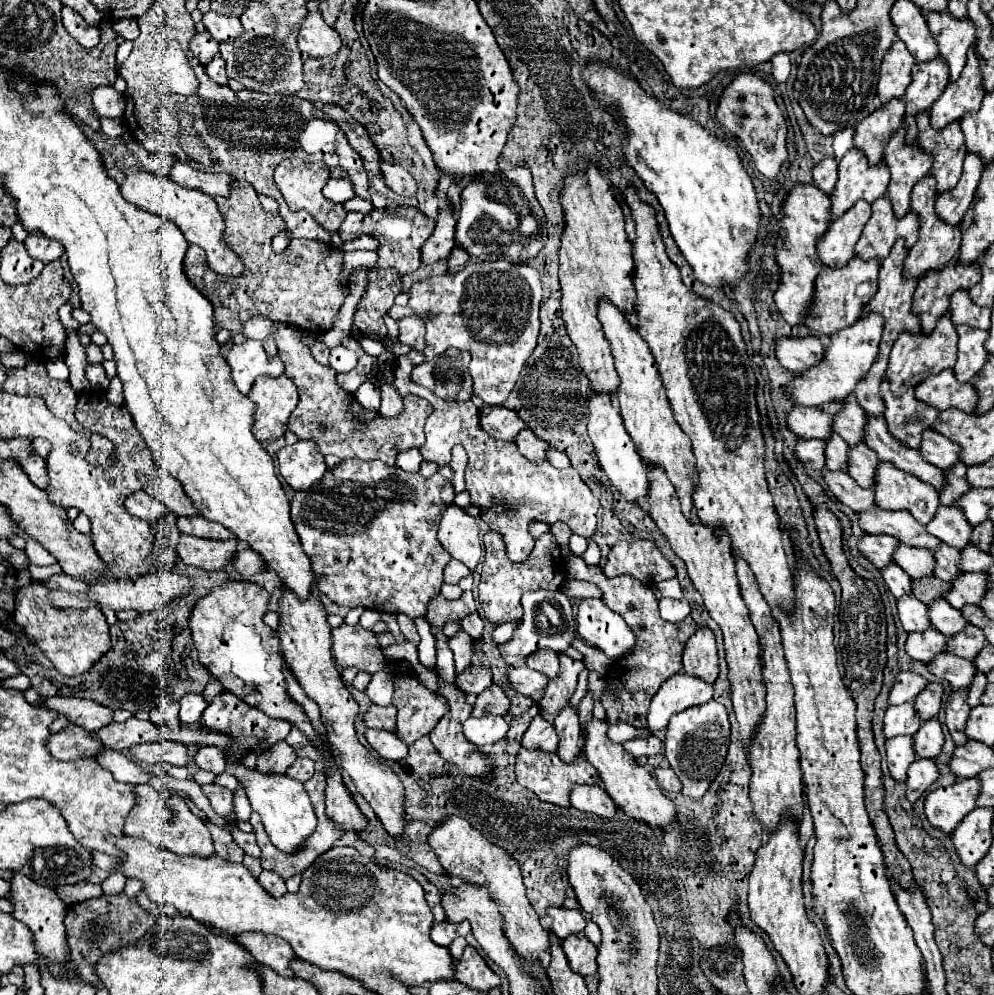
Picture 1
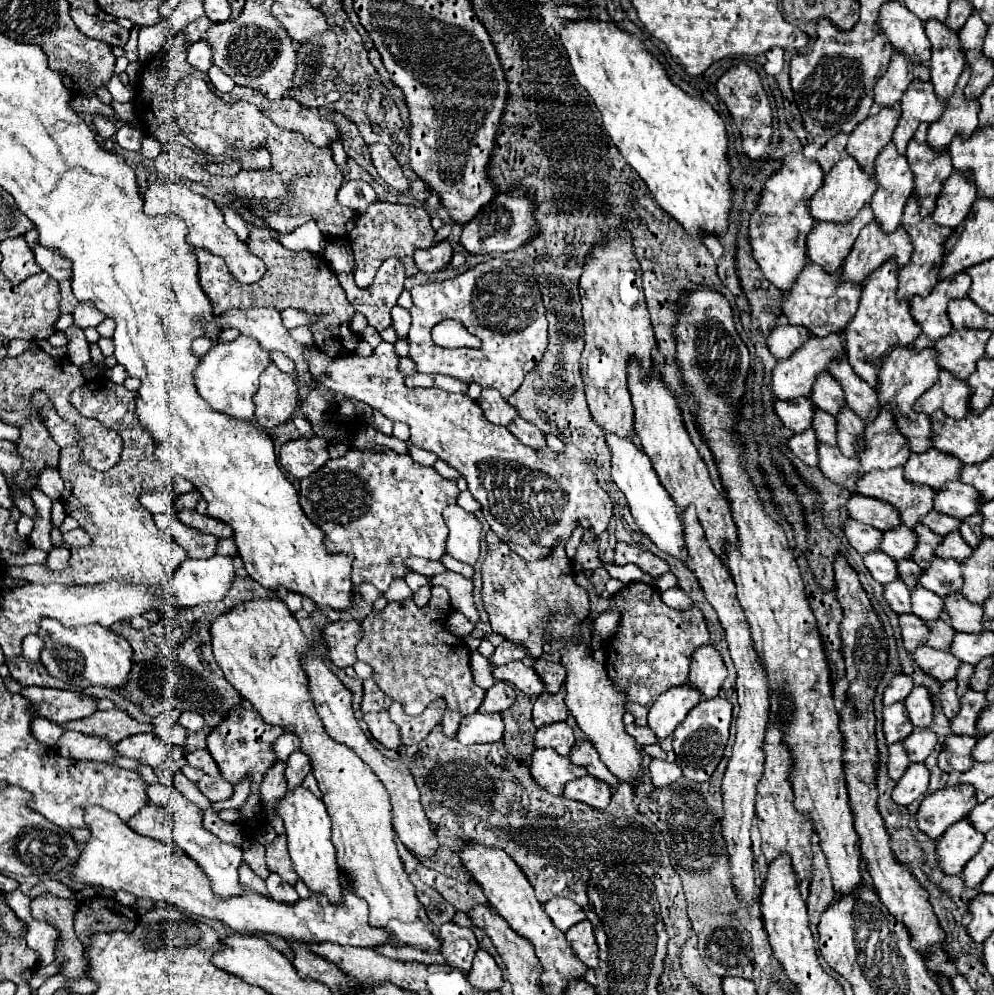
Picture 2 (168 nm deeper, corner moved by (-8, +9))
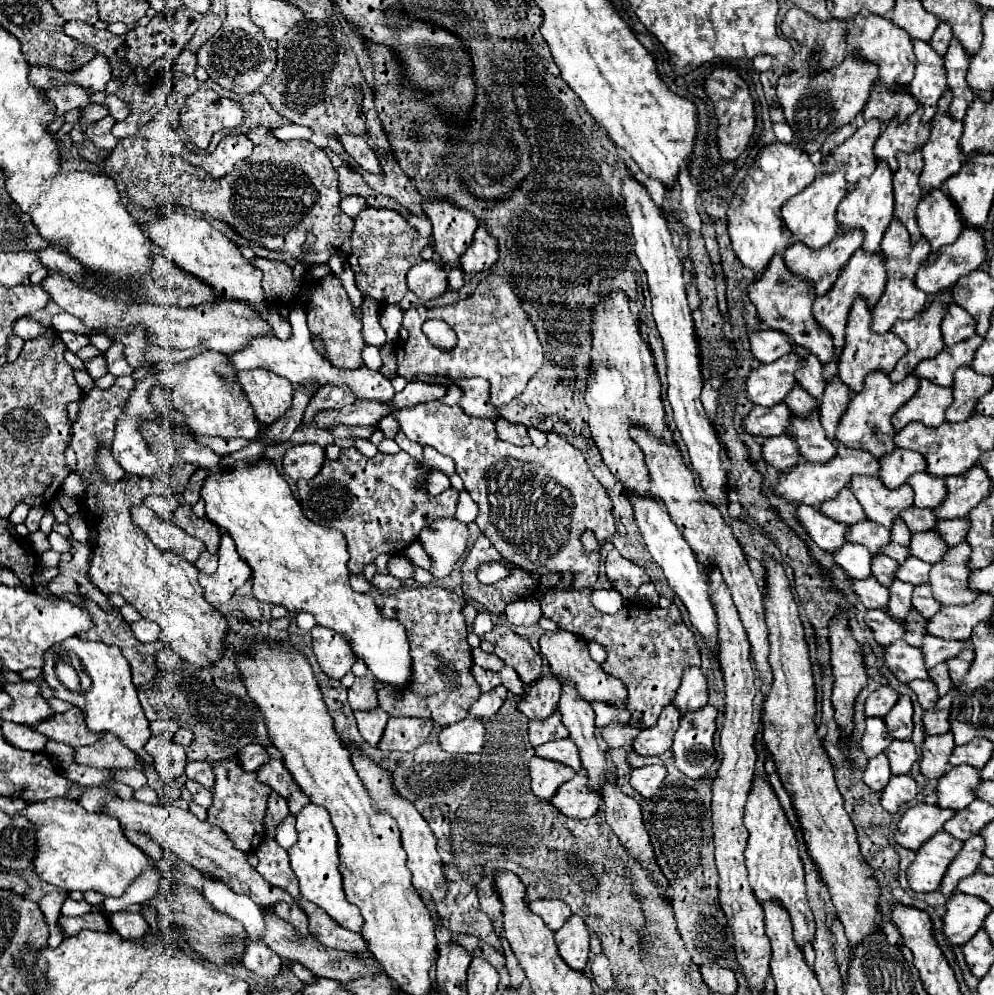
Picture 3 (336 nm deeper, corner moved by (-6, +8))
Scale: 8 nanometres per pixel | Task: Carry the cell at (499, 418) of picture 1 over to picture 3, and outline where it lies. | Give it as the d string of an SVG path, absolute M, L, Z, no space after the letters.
M462 379L462 381L456 381L456 385L460 385L464 391L460 407L468 415L492 419L492 421L496 421L500 417L496 407L488 401L488 393L490 393L488 381L484 381L484 379Z

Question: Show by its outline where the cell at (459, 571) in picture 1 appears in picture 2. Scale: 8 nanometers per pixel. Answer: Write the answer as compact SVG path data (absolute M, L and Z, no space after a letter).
M408 558L406 560L406 568L422 574L422 576L434 576L440 572L446 572L446 568L440 562L432 562L432 560L422 560L422 558Z

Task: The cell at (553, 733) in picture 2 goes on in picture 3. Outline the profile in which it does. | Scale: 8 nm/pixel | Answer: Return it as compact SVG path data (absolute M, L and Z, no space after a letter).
M570 737L560 739L560 741L550 741L548 745L536 747L536 755L544 759L554 759L560 761L576 771L580 771L580 755L576 753L576 745L572 743Z

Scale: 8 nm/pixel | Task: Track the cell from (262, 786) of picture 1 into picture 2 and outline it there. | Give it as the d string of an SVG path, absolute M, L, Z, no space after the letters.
M300 786L298 790L286 792L286 796L278 802L276 812L284 820L292 866L298 872L300 880L310 888L310 892L322 892L330 900L330 904L342 904L342 886L338 882L336 852L330 840L330 816L326 812L324 802L316 798L310 790Z

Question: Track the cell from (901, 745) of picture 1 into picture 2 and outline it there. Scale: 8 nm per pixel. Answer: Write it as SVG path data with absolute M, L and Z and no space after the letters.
M902 742L888 746L888 778L890 780L900 780L908 764L910 760L906 756L906 750L902 748Z

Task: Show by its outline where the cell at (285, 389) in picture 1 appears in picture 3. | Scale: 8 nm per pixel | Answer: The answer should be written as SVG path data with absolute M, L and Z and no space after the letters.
M250 369L238 373L240 385L248 395L254 415L262 425L272 425L292 407L294 387L286 377L268 369Z

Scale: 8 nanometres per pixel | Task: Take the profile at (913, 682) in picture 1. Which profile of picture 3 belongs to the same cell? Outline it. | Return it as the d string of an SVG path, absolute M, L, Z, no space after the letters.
M890 685L878 687L866 699L866 705L864 705L866 717L884 717L892 709L892 705L896 705L896 701L898 701L898 693L894 687Z

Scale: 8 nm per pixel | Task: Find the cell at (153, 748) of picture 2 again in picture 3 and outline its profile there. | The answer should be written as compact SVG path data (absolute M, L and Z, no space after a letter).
M104 735L100 741L88 747L76 749L76 761L80 765L96 767L96 769L136 769L140 767L136 761L136 753L132 753L116 735Z

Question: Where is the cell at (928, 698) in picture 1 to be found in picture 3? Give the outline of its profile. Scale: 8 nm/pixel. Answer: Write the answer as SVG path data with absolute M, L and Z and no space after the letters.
M902 695L898 699L898 703L890 709L890 713L884 717L884 721L888 725L888 733L894 739L910 739L912 731L914 731L912 715L914 715L914 709L912 709L910 697Z

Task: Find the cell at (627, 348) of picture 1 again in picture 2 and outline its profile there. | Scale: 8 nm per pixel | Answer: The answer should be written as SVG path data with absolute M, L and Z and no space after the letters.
M630 360L628 372L630 372L628 374L628 390L630 390L630 398L632 398L632 406L634 406L634 430L642 442L646 456L652 462L652 468L656 470L656 474L660 478L660 484L666 488L666 492L672 496L672 500L676 502L676 506L680 510L686 510L690 504L696 506L698 520L706 532L708 544L710 544L712 552L722 558L728 544L734 544L734 546L738 544L738 530L732 520L728 500L712 484L710 472L708 472L702 456L698 454L696 446L692 444L688 432L684 428L676 400L670 394L670 390L666 388L666 384L656 374L650 374L650 376L646 376L646 380L642 380L636 360Z

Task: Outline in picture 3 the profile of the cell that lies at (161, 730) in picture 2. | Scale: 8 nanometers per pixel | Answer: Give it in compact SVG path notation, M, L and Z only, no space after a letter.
M152 735L146 743L146 753L154 759L164 781L174 781L184 773L186 753L182 745L176 745L174 739L164 739L162 735Z

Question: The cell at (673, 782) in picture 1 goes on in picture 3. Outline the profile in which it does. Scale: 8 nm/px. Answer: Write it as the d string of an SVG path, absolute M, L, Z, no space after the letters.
M648 765L648 767L640 767L640 769L632 769L630 785L642 797L652 797L660 789L664 777L666 777L664 765Z

